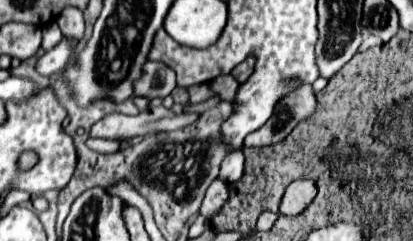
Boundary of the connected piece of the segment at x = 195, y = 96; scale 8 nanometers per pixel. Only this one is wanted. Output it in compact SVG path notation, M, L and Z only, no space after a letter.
M196 85L187 89L189 93L189 104L198 104L215 94L210 90L207 85Z

